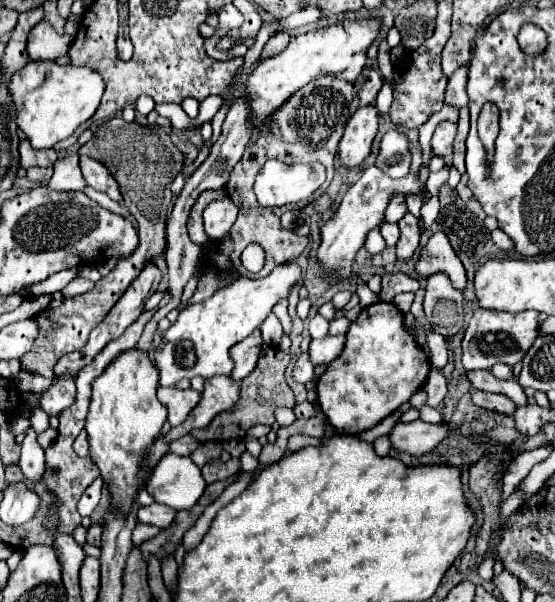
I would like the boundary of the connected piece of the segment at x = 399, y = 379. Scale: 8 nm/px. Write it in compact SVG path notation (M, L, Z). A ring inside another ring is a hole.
M373 303L365 307L359 317L351 323L347 331L347 341L343 353L329 363L327 371L317 379L317 401L321 399L319 407L327 421L335 427L341 435L355 435L375 427L381 419L397 411L405 401L411 399L415 391L419 391L429 375L429 359L425 351L413 341L403 325L403 313L393 307L393 303Z

